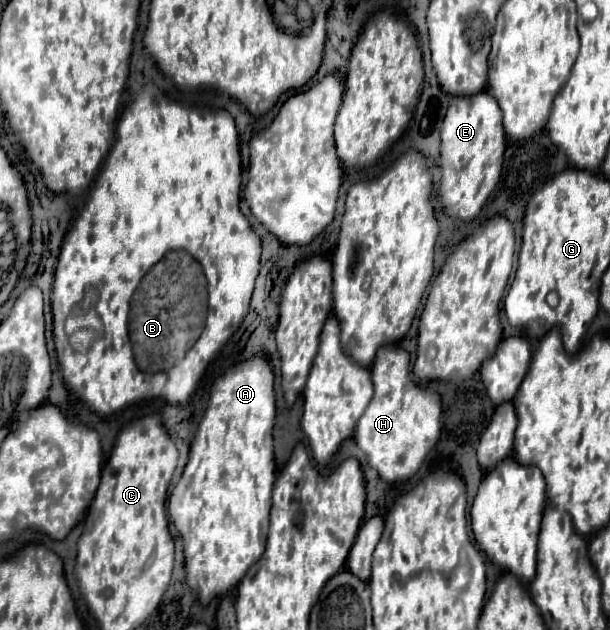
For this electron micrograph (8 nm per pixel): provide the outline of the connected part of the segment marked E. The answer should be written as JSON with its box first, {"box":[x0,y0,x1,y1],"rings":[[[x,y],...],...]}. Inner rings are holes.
{"box":[439,91,505,221],"rings":[[[481,91],[469,97],[453,97],[443,119],[441,129],[441,187],[439,197],[445,213],[471,221],[479,215],[481,207],[493,193],[505,151],[505,129],[501,125],[501,109],[489,91]]]}

